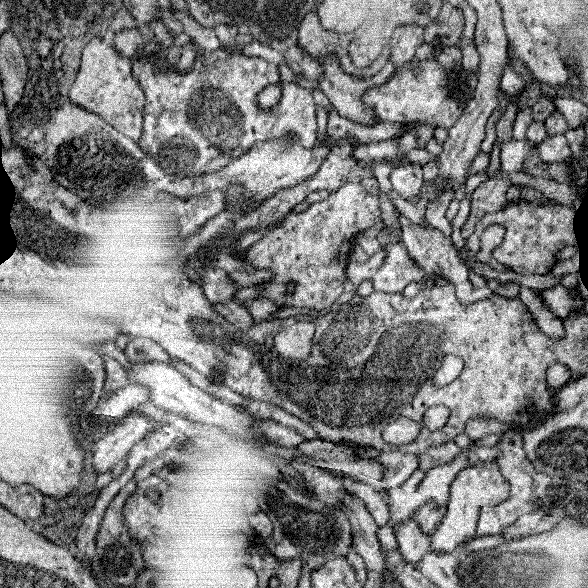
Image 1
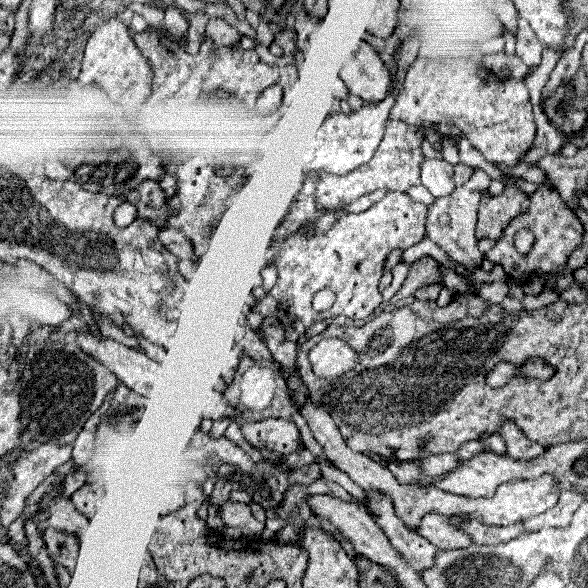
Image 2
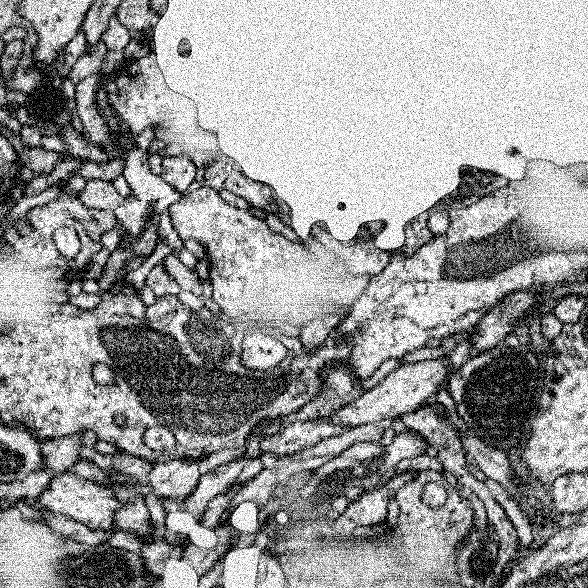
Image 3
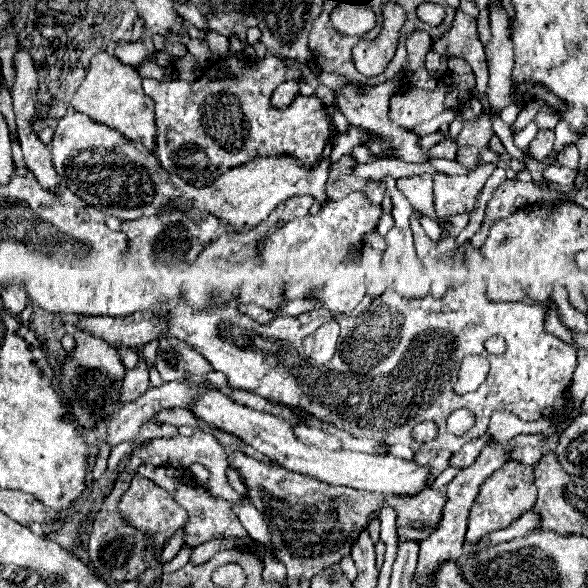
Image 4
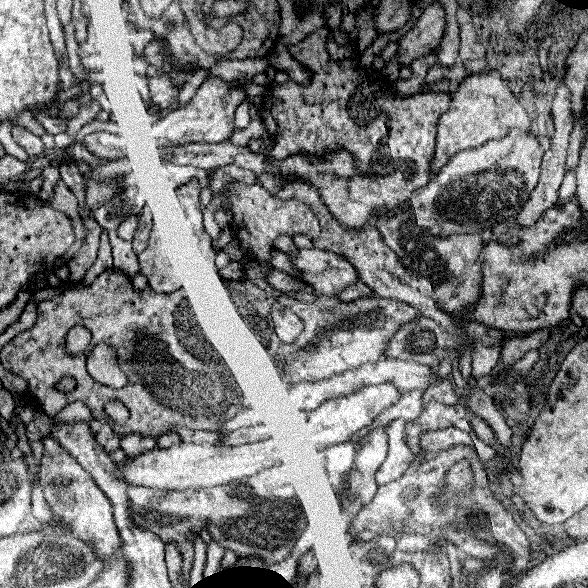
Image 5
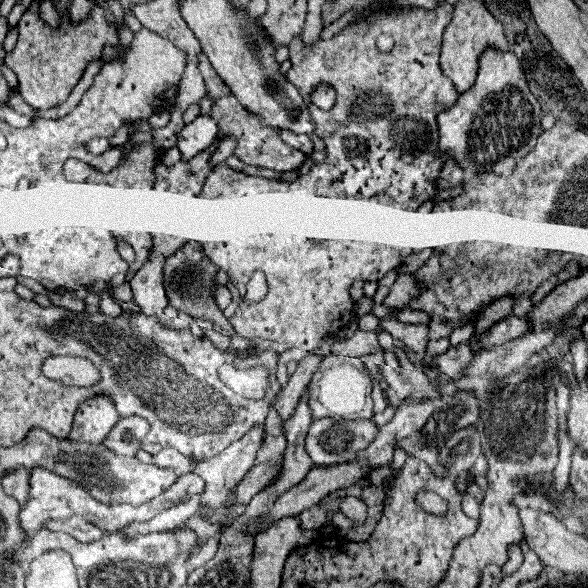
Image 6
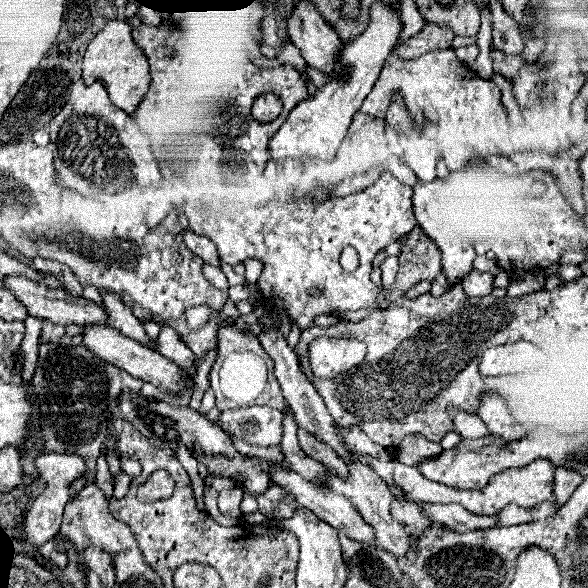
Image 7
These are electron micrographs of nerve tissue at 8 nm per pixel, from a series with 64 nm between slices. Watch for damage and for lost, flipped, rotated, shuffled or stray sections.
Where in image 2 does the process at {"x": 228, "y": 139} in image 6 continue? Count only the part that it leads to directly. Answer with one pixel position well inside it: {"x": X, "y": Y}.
{"x": 420, "y": 194}

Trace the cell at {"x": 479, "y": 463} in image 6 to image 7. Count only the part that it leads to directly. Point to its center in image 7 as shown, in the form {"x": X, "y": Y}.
{"x": 105, "y": 481}

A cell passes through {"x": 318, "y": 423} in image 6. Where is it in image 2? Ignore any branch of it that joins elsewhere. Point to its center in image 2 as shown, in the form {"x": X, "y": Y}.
{"x": 282, "y": 437}

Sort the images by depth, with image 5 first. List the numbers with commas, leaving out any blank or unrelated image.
5, 4, 1, 3, 2, 7, 6

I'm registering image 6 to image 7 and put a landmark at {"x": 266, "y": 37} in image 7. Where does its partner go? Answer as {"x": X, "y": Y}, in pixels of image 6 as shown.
{"x": 323, "y": 28}

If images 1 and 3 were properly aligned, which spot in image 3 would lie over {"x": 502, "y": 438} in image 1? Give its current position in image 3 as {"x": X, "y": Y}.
{"x": 55, "y": 445}

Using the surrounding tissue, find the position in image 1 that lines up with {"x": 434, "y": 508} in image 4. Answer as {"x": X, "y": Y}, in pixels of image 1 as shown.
{"x": 442, "y": 511}

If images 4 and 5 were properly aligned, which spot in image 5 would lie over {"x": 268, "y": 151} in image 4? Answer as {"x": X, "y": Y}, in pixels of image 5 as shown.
{"x": 321, "y": 132}

